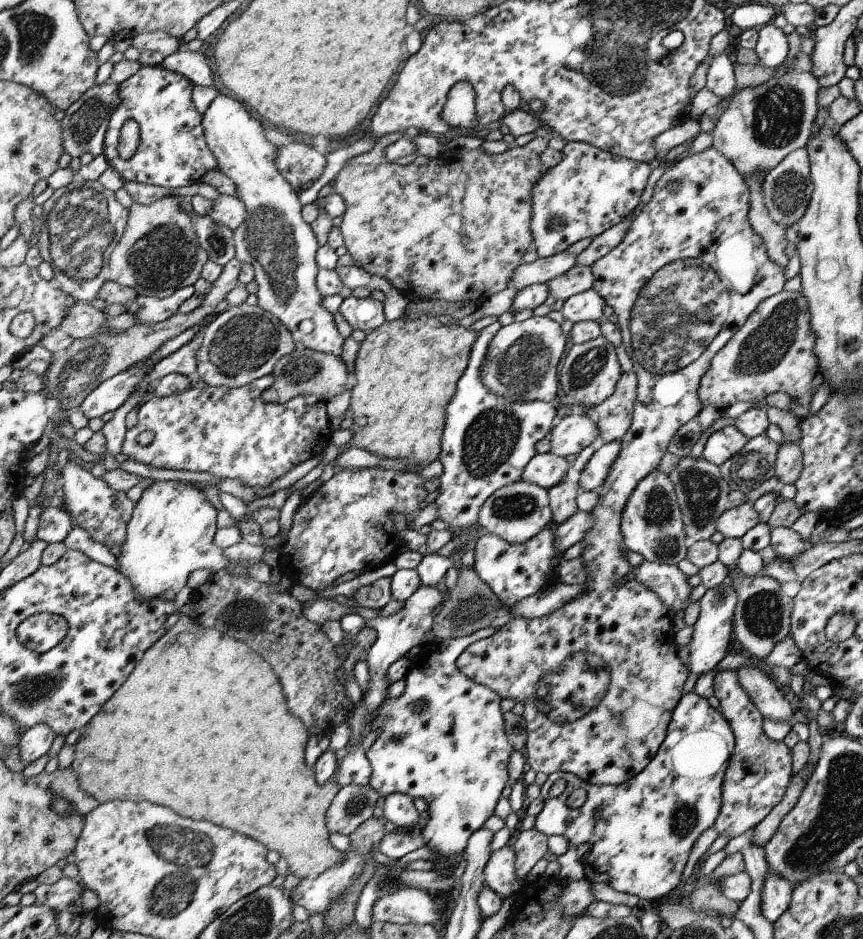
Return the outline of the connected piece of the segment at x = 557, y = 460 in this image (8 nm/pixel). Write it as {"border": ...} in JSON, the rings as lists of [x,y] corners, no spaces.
{"border":[[[536,453],[524,467],[521,480],[550,490],[565,477],[574,475],[566,457],[550,453]]]}

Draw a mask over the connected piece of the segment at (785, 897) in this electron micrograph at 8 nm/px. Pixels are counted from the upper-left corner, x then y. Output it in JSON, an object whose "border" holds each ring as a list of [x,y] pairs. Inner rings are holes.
{"border":[[[768,867],[761,890],[761,911],[768,922],[776,922],[790,906],[793,884]]]}

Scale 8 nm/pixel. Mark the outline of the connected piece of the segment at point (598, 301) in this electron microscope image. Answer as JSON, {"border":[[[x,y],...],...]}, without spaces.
{"border":[[[590,289],[567,298],[561,311],[564,318],[573,323],[598,321],[603,316],[605,305],[605,300],[594,289]]]}

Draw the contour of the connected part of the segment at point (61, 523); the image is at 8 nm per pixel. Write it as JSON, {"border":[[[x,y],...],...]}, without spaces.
{"border":[[[44,506],[38,519],[37,536],[47,543],[62,542],[73,527],[65,508]]]}

